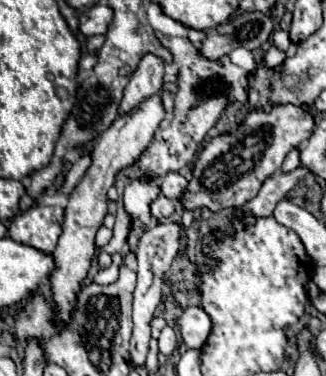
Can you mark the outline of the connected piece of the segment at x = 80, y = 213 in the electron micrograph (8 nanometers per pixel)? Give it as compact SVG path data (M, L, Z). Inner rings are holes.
M149 97L143 101L137 109L127 113L125 117L117 117L113 125L101 133L101 137L95 143L95 149L91 153L91 167L79 181L79 185L73 189L69 203L65 207L65 219L63 219L63 233L59 235L59 243L53 251L55 269L49 275L49 281L53 285L53 299L57 303L57 315L59 319L69 319L69 313L73 309L75 293L79 291L81 281L87 277L91 259L95 255L95 233L103 225L103 219L107 215L109 197L107 191L115 185L115 179L121 169L127 169L135 165L141 157L141 153L147 149L149 141L153 139L153 133L157 131L159 123L165 117L165 109L161 105L161 97Z

